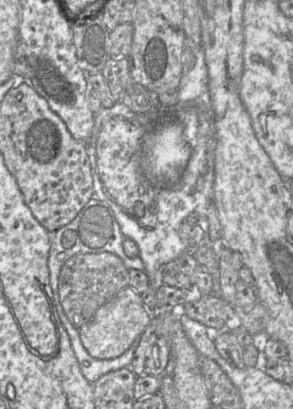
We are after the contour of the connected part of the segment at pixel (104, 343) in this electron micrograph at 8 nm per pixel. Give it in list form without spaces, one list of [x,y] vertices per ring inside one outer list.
[[[127,286],[102,305],[88,323],[78,328],[80,340],[92,357],[114,359],[127,351],[136,338],[140,338],[152,318],[141,295]]]

